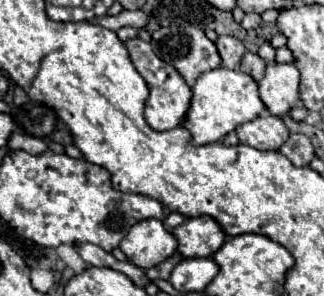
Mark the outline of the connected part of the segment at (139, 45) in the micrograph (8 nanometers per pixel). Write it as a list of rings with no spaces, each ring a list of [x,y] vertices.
[[[133,38],[133,40],[127,40],[125,46],[129,50],[129,58],[131,58],[135,70],[145,78],[145,82],[151,88],[151,94],[145,104],[147,124],[157,132],[179,126],[183,122],[183,112],[187,112],[187,100],[191,100],[191,88],[187,84],[183,84],[183,78],[179,76],[179,72],[175,72],[175,68],[171,68],[171,64],[163,64],[163,60],[159,60],[155,56],[149,42],[145,42],[141,38]]]

